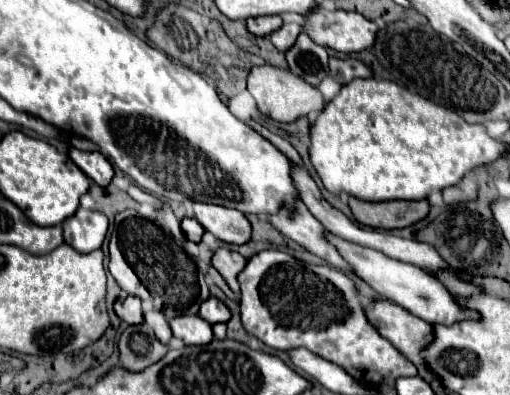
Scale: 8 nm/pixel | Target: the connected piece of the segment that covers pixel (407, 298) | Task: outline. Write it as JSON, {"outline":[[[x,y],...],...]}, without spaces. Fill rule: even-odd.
{"outline":[[[327,232],[327,238],[331,244],[337,246],[337,250],[343,254],[343,258],[353,266],[355,274],[365,280],[371,288],[375,288],[381,296],[385,296],[387,300],[403,306],[405,310],[413,312],[415,316],[423,318],[425,322],[429,324],[455,324],[455,322],[463,322],[463,320],[479,320],[481,314],[467,308],[467,306],[461,306],[457,300],[455,300],[455,294],[451,294],[435,276],[427,274],[425,270],[421,268],[415,268],[413,264],[403,264],[399,260],[393,260],[381,252],[375,252],[371,248],[363,248],[359,244],[353,244],[353,242],[347,242],[339,236],[333,236],[331,232]]]}

